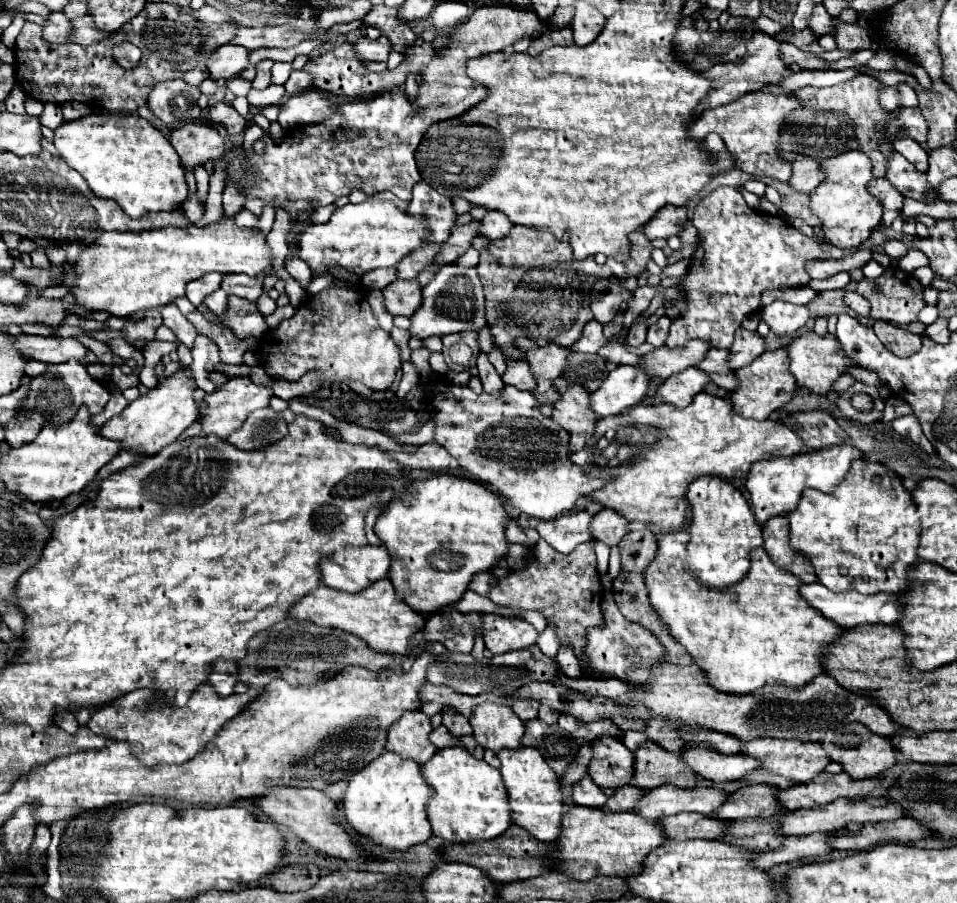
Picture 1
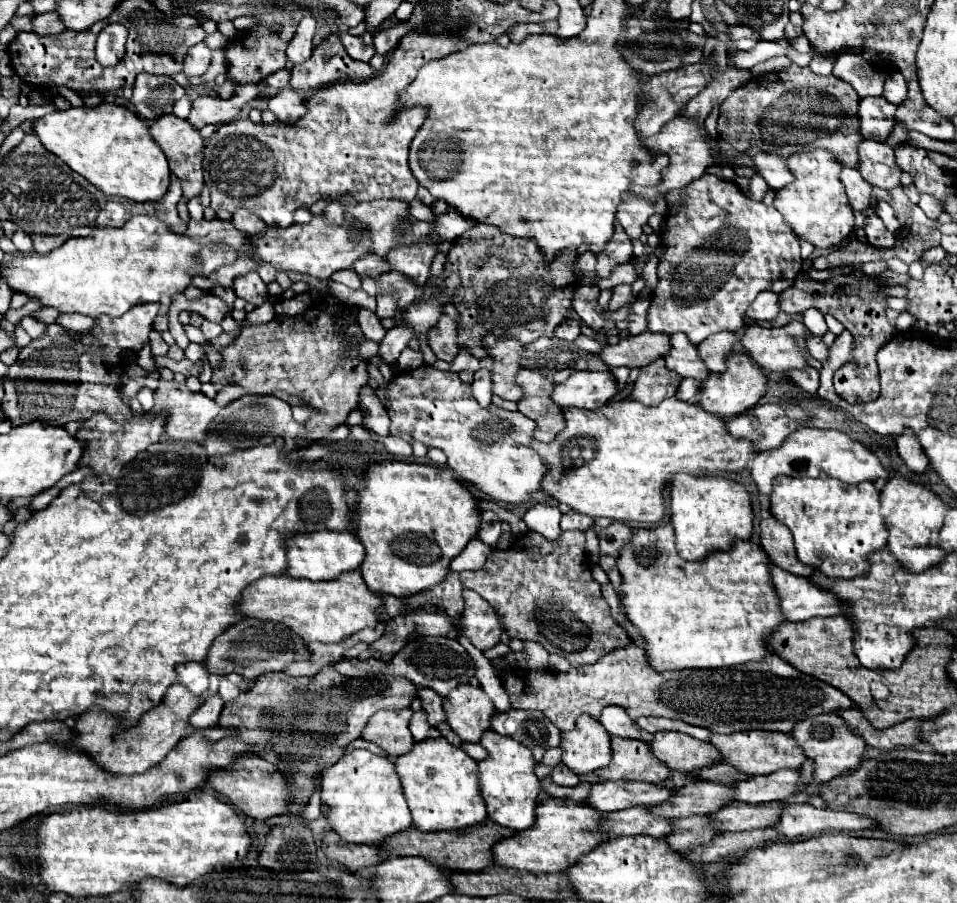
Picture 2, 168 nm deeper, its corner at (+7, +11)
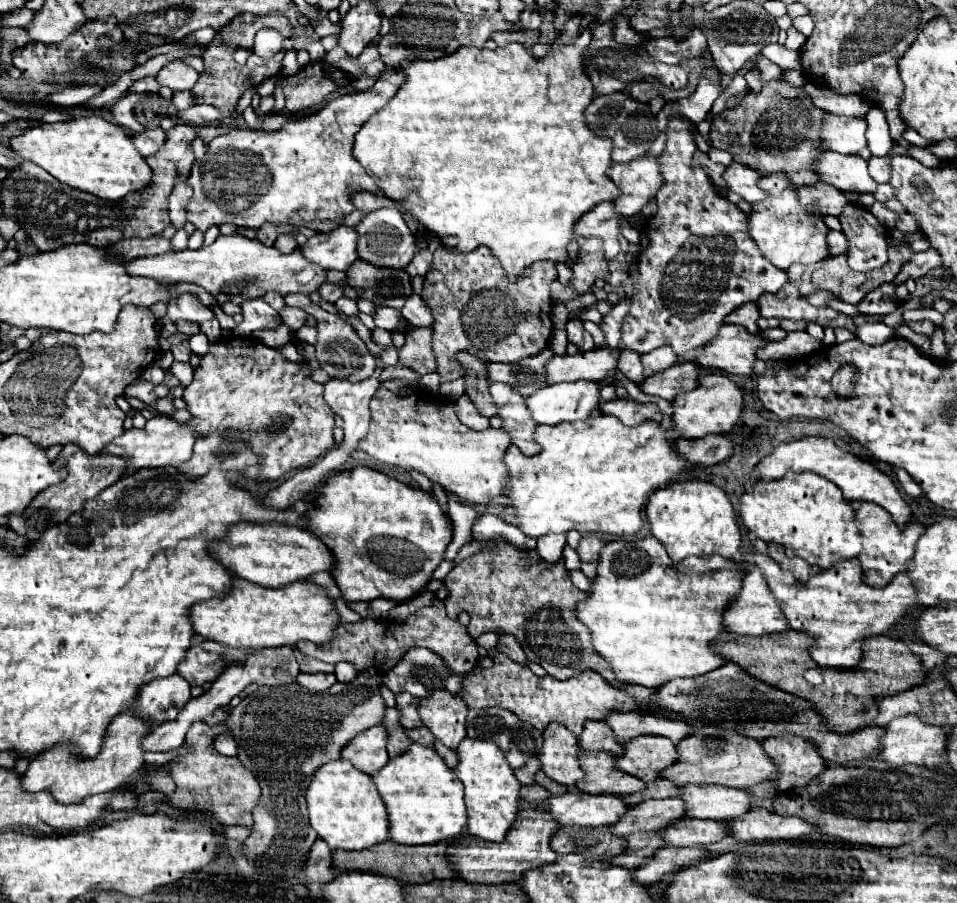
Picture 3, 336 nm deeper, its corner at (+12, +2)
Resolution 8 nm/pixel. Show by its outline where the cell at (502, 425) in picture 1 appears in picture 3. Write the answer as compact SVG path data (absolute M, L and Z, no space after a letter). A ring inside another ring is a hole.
M415 390L409 394L385 394L371 398L371 426L359 448L369 456L395 464L405 470L417 470L429 480L439 482L447 492L453 492L461 500L487 504L505 494L509 484L509 472L503 456L511 446L509 434L501 428L471 430L457 418L457 404L435 398L415 398Z

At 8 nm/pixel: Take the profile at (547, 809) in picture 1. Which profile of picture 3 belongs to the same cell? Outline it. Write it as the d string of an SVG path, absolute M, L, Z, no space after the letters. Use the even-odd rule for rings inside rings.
M465 738L459 744L457 754L459 754L461 762L455 768L455 774L465 786L469 834L483 838L483 840L489 840L489 842L503 842L509 828L513 826L513 822L517 818L517 812L519 812L517 802L519 802L521 784L515 778L513 768L509 768L505 754L491 740Z

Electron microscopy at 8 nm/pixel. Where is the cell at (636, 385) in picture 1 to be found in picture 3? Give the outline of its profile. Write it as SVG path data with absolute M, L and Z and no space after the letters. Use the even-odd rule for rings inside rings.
M577 380L573 384L551 384L527 398L527 406L537 424L559 424L587 420L599 406L601 384Z

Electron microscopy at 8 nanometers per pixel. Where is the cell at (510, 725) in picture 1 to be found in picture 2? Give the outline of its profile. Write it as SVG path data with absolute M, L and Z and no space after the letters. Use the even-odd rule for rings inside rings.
M458 685L444 697L446 723L468 743L478 743L482 733L488 731L492 711L494 705L480 687Z

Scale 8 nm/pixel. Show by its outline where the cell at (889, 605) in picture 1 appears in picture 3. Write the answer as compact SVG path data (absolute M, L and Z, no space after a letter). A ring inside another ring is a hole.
M757 568L753 572L749 572L747 578L743 580L743 588L737 594L737 598L733 600L733 604L727 608L723 624L729 632L747 634L747 636L763 636L763 634L773 634L775 630L777 632L789 630L789 624L785 624L785 616L781 612L777 600L773 600L773 592L769 592L769 586L765 584L765 578L761 576L761 572L757 572Z

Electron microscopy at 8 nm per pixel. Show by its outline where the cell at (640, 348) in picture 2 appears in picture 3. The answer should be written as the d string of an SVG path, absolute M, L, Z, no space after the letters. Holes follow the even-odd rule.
M597 348L591 352L579 352L575 356L555 356L547 362L545 374L547 384L575 382L575 380L595 380L601 382L605 376L617 370L617 348Z

